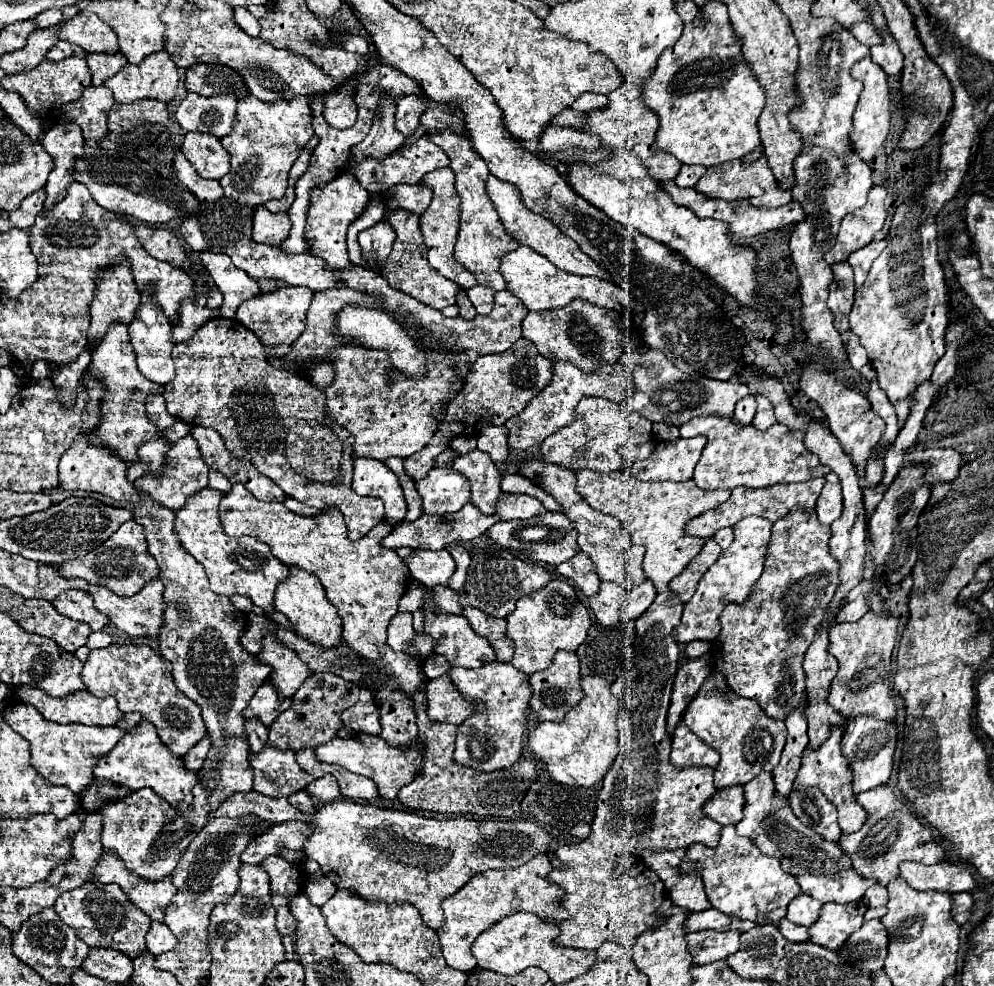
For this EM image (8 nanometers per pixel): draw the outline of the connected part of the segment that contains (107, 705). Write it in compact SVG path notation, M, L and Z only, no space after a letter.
M17 686L15 694L21 696L21 702L35 706L45 720L57 724L113 726L123 714L113 698L95 698L87 690L73 692L65 698L53 698L31 686Z

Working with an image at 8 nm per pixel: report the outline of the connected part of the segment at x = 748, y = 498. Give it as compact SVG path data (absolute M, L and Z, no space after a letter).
M813 478L809 482L797 482L797 484L773 484L769 488L735 488L731 498L717 506L715 510L709 510L697 518L693 518L685 532L691 534L691 536L701 536L701 538L711 538L717 530L725 528L725 526L733 526L735 522L739 522L741 518L747 518L747 516L761 516L761 518L767 518L771 522L777 522L779 518L785 518L795 506L801 506L805 510L811 510L815 508L815 502L821 494L821 488L825 484L825 478Z

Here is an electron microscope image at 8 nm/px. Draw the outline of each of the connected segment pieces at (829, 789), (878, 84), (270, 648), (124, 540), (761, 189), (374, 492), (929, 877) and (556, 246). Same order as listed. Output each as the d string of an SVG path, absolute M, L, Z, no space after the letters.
M833 728L831 738L819 748L819 750L805 750L803 752L803 764L801 770L797 774L795 780L795 790L805 790L809 786L817 786L823 790L823 794L827 796L827 800L831 800L837 810L839 810L839 828L843 830L843 834L853 834L857 830L861 830L861 826L867 820L867 812L857 804L855 796L853 796L853 770L849 768L847 758L841 754L841 728Z
M865 56L861 58L855 66L853 66L853 72L851 72L855 78L859 78L863 82L863 92L859 96L859 104L855 108L855 114L853 114L853 130L849 134L857 154L865 160L865 162L873 162L875 158L875 152L883 146L887 134L889 134L889 118L891 118L891 112L889 112L889 106L891 106L891 96L889 96L889 84L887 84L887 74L871 62L871 56Z
M273 634L265 636L263 650L257 658L263 664L273 666L273 676L269 680L281 694L281 700L287 696L293 696L297 688L305 682L305 678L311 674L311 670L299 660L299 656L295 656L293 650L277 642Z
M129 520L125 522L101 548L101 552L89 552L83 558L65 562L61 566L57 566L59 572L65 578L83 578L91 584L103 584L107 586L111 592L115 592L117 596L133 596L137 594L147 582L151 582L153 578L157 578L159 570L157 570L157 562L153 560L153 556L147 552L147 542L145 542L145 534L143 528L135 522Z
M761 156L757 162L753 162L747 168L741 164L741 160L731 160L731 162L719 164L719 166L711 166L711 168L707 168L705 176L697 182L695 190L701 192L703 196L721 198L721 200L729 200L729 202L733 202L733 200L757 200L757 202L753 202L753 206L765 206L765 208L779 208L791 200L791 192L779 188L771 168L767 166L765 156Z
M357 458L353 472L353 490L359 496L377 496L385 502L385 516L389 524L397 524L405 518L407 504L397 476L377 460Z
M947 860L933 866L903 862L899 868L901 868L901 876L915 890L941 890L949 894L977 890L977 882L973 874L965 866L957 866Z
M489 176L487 180L487 196L491 198L491 202L495 204L495 210L499 212L507 232L519 242L519 244L527 244L529 248L533 248L535 252L543 254L549 262L553 262L559 270L565 270L565 272L571 272L571 274L581 274L581 276L597 276L597 278L607 278L609 280L609 274L605 274L605 270L601 270L597 266L595 260L591 260L587 254L583 254L577 244L573 240L569 240L569 236L565 236L553 222L549 222L547 218L531 212L523 200L521 200L521 192L517 186L509 184L509 182L503 182L495 176Z

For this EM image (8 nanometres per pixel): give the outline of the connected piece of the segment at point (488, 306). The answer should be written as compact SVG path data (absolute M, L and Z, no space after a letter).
M481 284L465 290L465 294L469 296L473 308L477 310L477 314L489 314L493 310L493 296L495 296L495 290L493 288L485 288Z

